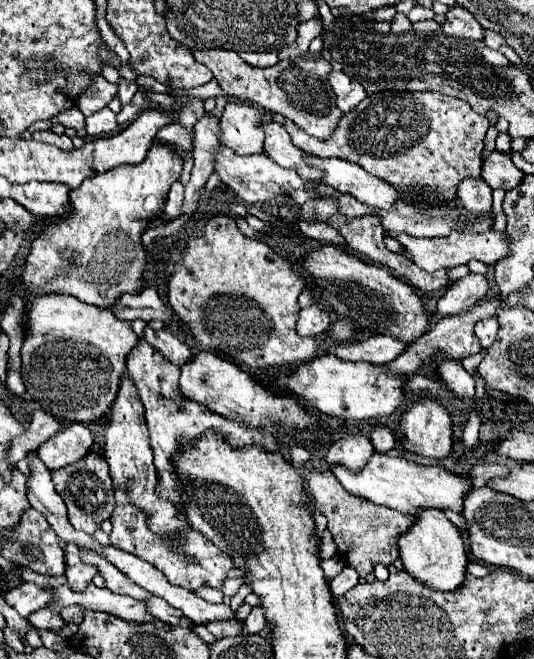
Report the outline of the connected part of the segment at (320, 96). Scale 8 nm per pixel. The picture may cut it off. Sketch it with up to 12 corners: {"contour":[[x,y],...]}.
{"contour":[[194,51],[224,95],[328,139],[342,111],[318,57],[250,67],[234,51]]}

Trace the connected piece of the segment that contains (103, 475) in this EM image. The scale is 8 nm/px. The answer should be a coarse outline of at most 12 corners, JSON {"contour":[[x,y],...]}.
{"contour":[[96,451],[52,471],[76,529],[92,535],[114,511]]}

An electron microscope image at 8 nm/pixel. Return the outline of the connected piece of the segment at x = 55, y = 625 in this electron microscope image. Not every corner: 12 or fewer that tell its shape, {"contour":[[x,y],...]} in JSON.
{"contour":[[50,609],[36,611],[28,621],[38,629],[58,631],[66,625]]}

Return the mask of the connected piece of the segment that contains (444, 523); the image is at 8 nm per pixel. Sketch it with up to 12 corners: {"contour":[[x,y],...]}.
{"contour":[[422,511],[400,537],[404,571],[456,591],[470,563],[460,529]]}

